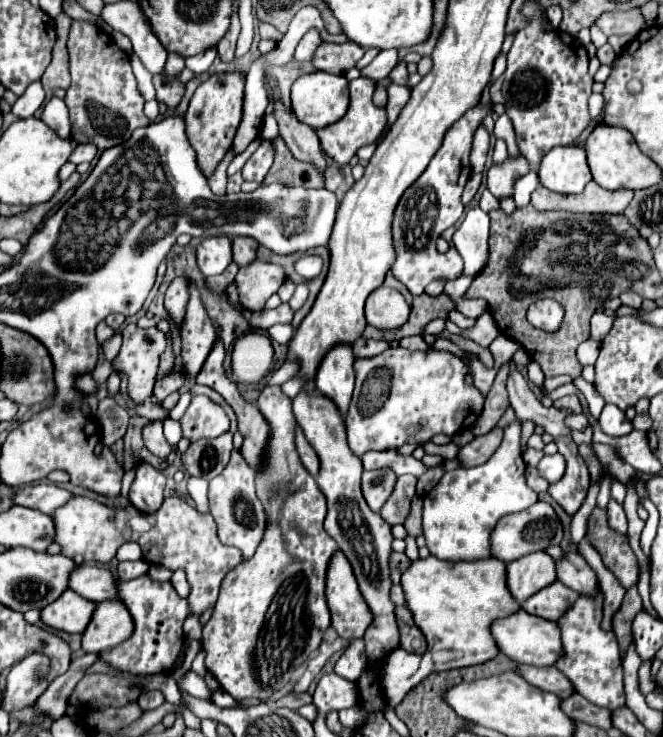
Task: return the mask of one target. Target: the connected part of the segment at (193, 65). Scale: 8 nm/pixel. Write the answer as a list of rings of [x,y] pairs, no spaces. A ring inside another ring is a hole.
[[[216,48],[204,50],[204,52],[188,58],[188,60],[186,60],[186,68],[194,70],[196,74],[202,74],[202,72],[206,72],[206,70],[210,68],[210,64],[214,62],[214,58],[216,58]]]

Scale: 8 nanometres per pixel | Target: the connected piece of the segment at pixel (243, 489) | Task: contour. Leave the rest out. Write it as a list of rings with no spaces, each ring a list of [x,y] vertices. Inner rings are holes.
[[[232,452],[232,458],[228,462],[228,466],[224,468],[222,474],[218,474],[212,482],[210,482],[210,514],[218,526],[218,538],[220,542],[224,542],[226,546],[234,546],[240,548],[242,558],[248,560],[254,556],[264,528],[266,528],[266,520],[264,520],[264,510],[260,500],[256,498],[254,492],[254,478],[256,478],[256,470],[252,470],[246,460],[240,456],[240,452]]]

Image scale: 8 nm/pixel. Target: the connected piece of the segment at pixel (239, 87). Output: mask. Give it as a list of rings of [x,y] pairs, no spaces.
[[[218,72],[212,74],[194,92],[186,112],[186,134],[196,150],[198,166],[204,176],[212,176],[228,148],[232,146],[236,128],[242,120],[242,96],[244,96],[244,74],[242,72]]]

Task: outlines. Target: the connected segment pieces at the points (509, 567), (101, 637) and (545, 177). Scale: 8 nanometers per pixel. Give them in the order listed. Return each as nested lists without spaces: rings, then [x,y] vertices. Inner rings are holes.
[[[532,552],[506,564],[506,582],[512,598],[522,604],[534,592],[556,580],[556,562],[546,552]]]
[[[120,600],[96,604],[96,612],[82,632],[82,650],[84,652],[102,652],[124,642],[134,630],[130,612]]]
[[[556,146],[540,162],[538,180],[552,192],[578,194],[592,180],[582,146]]]

